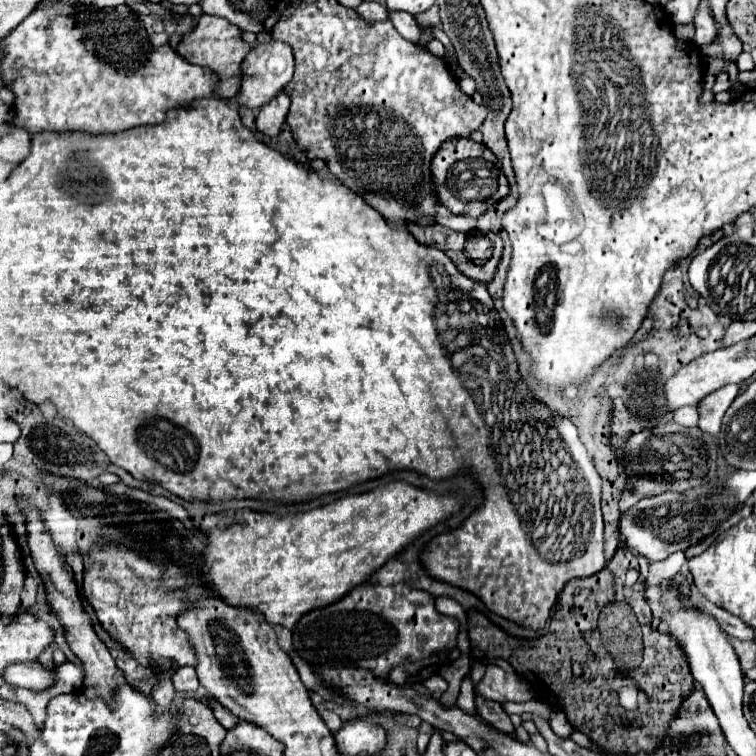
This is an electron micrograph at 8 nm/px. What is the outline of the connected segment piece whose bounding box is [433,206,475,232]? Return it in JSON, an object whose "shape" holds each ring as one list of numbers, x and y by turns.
{"shape":[[435,206,435,208,437,208,437,210,435,210,433,218,435,218,435,222,437,222,437,224,441,224,441,226,445,226,445,228,461,230,461,232,469,232,469,230,473,230,473,228,475,228,475,226,473,226,473,222,475,222,475,220,465,218,465,216,449,214,449,212,445,212,445,210,443,210,443,206]]}

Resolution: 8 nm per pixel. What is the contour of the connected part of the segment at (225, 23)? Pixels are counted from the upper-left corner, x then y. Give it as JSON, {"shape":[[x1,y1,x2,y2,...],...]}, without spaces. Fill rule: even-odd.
{"shape":[[203,14,199,18,199,26,195,26,193,32,185,34,185,38,181,40,181,44,177,46,177,52,187,58,191,64,199,64,199,66,207,66,211,70,215,70,221,78,219,82,219,96,229,100,239,92,241,86,241,62,243,58,249,54,249,50,253,48,251,44,247,44,241,38,243,30,235,24,231,24,227,18,221,16,213,16,213,14]]}

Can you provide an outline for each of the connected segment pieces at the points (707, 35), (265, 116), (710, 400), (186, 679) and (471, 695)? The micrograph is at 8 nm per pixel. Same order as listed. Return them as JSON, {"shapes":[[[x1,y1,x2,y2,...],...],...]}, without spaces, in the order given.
{"shapes":[[[699,8,697,18,695,18,695,38,693,38,693,42,697,46,707,46,713,40,717,40,717,32,719,32,719,26,713,20,713,16,707,10]],[[279,92,279,96,271,98,257,114,257,130,269,138,277,136,285,118,287,118,287,110,291,106,291,100,285,92]],[[727,384,699,402,699,406,697,406,699,408,699,428,703,434,713,436,713,438,719,436,721,420,723,420,727,408,731,406,731,402,737,398,737,394,739,394,739,386]],[[183,666,173,674,173,686,177,690,197,690,199,688,199,680,197,680,197,672,193,666]],[[465,677,461,682,456,706,466,713,476,716,475,692,470,677]]]}

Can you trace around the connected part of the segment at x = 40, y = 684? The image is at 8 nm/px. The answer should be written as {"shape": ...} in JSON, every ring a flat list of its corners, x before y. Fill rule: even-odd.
{"shape":[[37,660,9,664,7,668,1,670,1,676,5,678,5,682,13,686,21,686,27,690,37,690,37,692,49,688,55,680,53,672,47,672]]}

